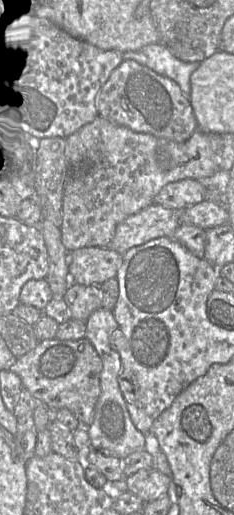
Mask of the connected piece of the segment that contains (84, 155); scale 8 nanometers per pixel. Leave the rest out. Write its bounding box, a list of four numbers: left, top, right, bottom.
[61,116,218,252]

